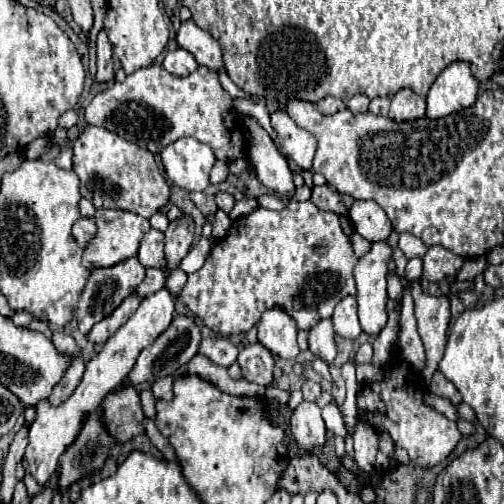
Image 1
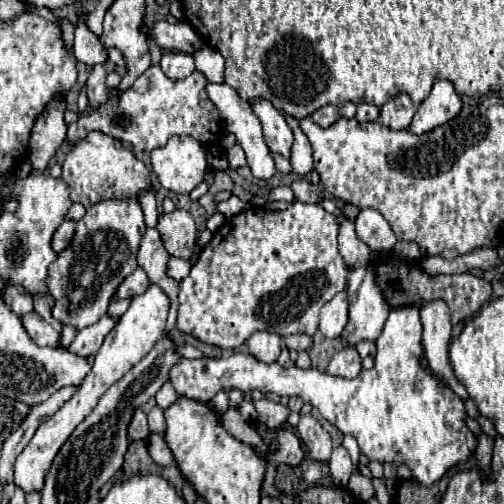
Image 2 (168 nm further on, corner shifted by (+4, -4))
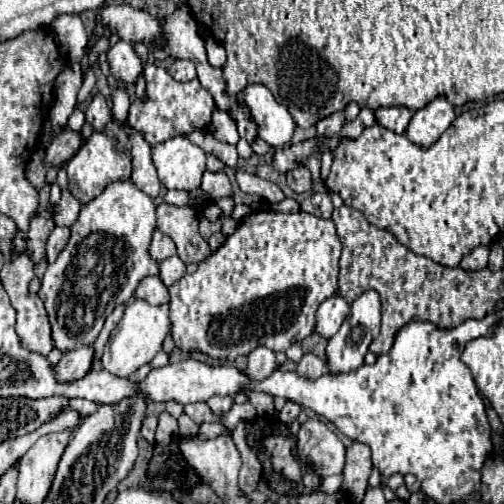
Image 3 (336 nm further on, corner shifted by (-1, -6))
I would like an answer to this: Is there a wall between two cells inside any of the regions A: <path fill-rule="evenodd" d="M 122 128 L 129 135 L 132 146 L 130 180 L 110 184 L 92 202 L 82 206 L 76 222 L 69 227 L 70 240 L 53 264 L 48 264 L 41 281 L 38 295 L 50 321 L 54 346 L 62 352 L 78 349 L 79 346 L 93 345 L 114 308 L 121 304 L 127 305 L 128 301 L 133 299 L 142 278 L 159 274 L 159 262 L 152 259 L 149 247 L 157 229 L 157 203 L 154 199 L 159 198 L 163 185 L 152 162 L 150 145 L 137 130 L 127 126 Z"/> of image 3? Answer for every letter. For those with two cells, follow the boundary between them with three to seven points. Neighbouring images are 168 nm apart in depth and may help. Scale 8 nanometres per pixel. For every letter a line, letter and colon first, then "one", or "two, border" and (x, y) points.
A: two, border (130, 180), (142, 190), (153, 199)

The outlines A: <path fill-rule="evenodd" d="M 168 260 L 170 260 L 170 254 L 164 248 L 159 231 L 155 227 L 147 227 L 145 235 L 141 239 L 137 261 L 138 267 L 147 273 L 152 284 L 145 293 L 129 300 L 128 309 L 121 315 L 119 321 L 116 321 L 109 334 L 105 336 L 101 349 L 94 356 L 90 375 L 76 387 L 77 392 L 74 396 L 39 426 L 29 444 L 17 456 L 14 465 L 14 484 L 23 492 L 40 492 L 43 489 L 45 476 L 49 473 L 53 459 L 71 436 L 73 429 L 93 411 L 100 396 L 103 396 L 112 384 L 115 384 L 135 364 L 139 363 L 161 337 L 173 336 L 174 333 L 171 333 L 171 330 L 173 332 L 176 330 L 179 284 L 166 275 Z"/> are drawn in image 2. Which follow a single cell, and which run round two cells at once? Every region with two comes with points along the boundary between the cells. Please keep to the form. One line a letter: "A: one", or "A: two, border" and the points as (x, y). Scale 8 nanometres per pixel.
A: two, border (152, 284), (156, 283), (169, 298), (163, 331), (164, 335)

